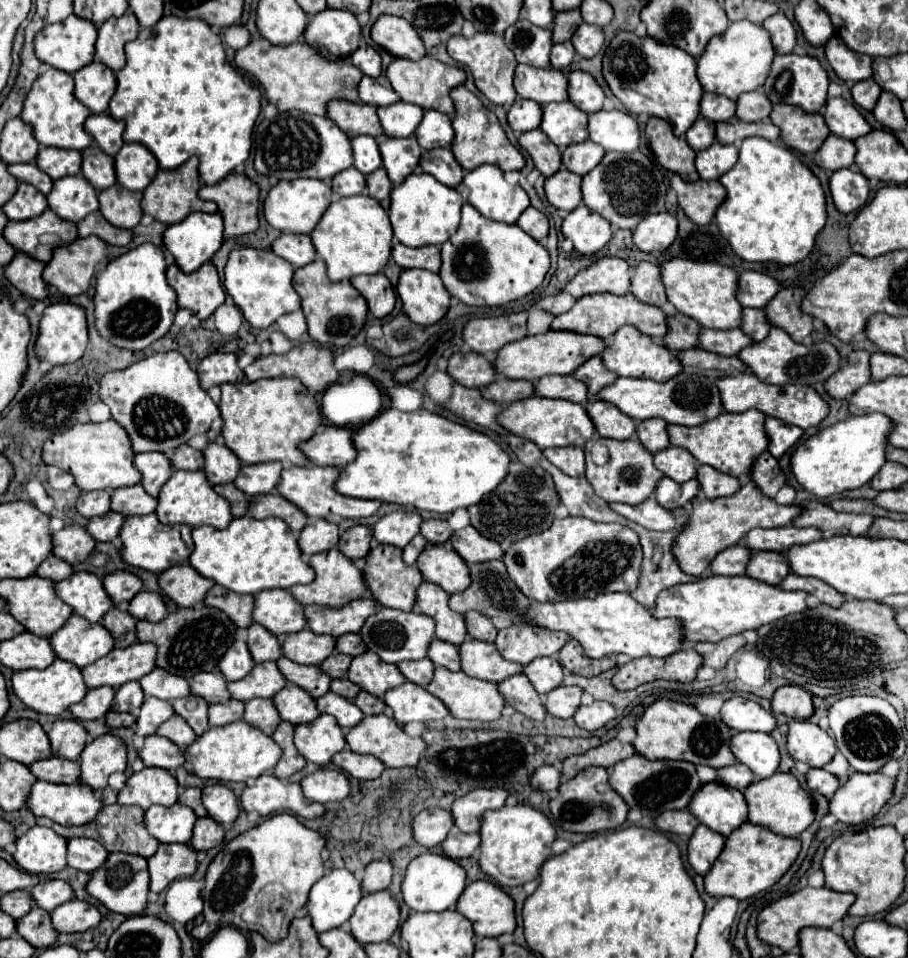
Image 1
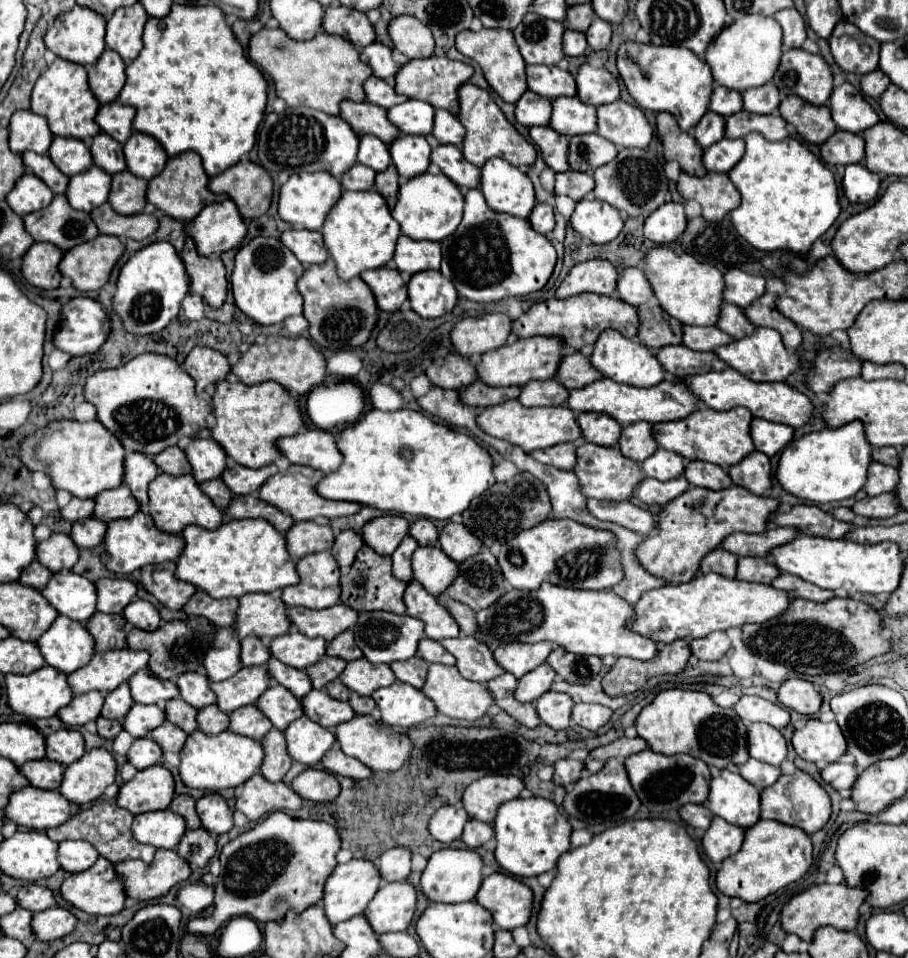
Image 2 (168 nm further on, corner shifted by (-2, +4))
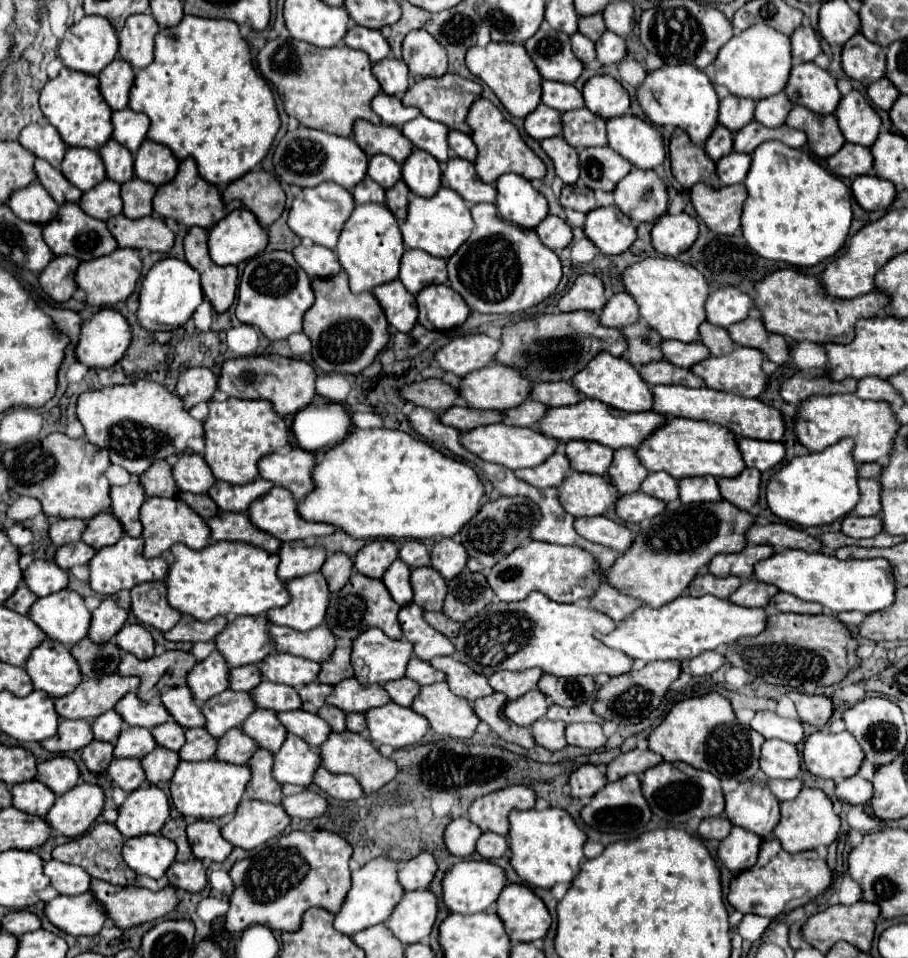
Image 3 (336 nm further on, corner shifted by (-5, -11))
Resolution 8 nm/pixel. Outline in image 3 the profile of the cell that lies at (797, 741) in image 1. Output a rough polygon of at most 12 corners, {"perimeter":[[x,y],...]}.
{"perimeter":[[815,732],[805,740],[809,772],[834,782],[865,760],[851,732]]}

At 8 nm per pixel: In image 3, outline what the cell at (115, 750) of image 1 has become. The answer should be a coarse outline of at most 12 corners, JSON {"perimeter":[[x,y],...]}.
{"perimeter":[[77,784],[45,816],[53,832],[77,838],[103,810],[103,790]]}

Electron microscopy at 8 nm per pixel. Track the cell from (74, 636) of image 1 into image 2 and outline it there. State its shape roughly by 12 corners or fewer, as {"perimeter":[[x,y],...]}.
{"perimeter":[[60,615],[38,639],[48,665],[72,673],[90,663],[86,623]]}

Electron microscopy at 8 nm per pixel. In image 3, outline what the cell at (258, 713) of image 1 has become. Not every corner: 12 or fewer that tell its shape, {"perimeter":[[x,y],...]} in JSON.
{"perimeter":[[239,728],[217,740],[215,760],[247,764],[257,750]]}

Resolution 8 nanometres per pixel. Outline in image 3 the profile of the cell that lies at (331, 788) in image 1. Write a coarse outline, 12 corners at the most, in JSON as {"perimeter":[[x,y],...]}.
{"perimeter":[[311,790],[281,802],[291,818],[311,820],[327,810],[323,796]]}

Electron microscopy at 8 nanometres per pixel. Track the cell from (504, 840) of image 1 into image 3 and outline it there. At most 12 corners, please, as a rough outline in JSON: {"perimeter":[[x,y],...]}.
{"perimeter":[[563,808],[509,814],[511,866],[571,882],[587,834]]}

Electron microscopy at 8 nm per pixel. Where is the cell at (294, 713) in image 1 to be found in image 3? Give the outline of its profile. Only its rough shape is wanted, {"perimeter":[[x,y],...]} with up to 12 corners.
{"perimeter":[[255,710],[241,726],[259,748],[279,752],[287,732],[275,712]]}

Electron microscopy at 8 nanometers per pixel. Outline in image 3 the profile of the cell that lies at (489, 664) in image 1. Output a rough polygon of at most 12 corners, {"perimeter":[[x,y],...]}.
{"perimeter":[[451,656],[429,660],[445,672],[449,688],[469,702],[489,696],[485,676],[477,676]]}

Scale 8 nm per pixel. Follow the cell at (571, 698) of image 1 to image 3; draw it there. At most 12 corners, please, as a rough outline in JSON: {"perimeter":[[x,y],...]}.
{"perimeter":[[537,720],[531,726],[535,744],[555,752],[567,746],[565,724]]}

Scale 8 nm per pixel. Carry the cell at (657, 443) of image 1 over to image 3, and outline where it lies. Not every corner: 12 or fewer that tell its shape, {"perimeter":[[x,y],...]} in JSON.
{"perimeter":[[631,448],[615,452],[607,470],[619,494],[639,490],[649,472]]}

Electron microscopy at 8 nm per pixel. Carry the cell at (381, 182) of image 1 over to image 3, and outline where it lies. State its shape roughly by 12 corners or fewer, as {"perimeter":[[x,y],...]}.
{"perimeter":[[403,180],[387,190],[385,204],[399,222],[407,218],[411,190]]}

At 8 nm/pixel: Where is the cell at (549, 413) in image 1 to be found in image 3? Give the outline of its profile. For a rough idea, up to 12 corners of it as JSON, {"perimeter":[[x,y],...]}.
{"perimeter":[[489,424],[461,446],[509,470],[545,462],[557,440],[535,428]]}

